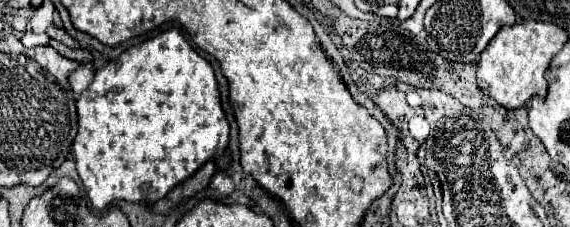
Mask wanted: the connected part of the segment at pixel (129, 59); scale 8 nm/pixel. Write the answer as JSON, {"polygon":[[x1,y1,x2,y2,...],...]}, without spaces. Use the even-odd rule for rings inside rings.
{"polygon":[[179,28,165,30,147,42,131,46,107,66,95,70,91,84,77,100,77,124,79,132,73,140,75,164,87,196,97,210,107,208,113,200,161,200,173,186,213,160,217,150,223,152,229,142,229,124,221,108,213,68,183,40]]}

